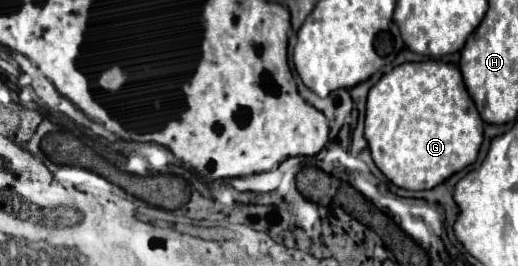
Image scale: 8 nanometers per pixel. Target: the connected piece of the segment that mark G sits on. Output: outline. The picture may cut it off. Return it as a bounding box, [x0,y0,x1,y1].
[364,60,482,190]

